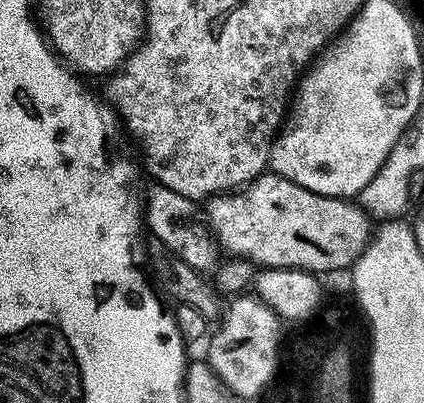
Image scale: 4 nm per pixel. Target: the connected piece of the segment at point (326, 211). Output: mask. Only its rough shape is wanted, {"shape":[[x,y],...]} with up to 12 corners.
{"shape":[[275,173],[207,200],[221,252],[340,271],[368,246],[351,198]]}

